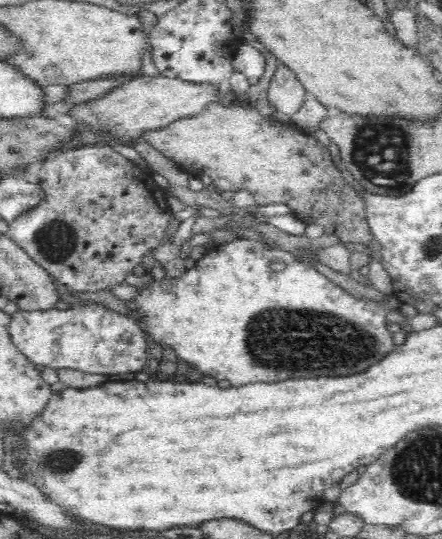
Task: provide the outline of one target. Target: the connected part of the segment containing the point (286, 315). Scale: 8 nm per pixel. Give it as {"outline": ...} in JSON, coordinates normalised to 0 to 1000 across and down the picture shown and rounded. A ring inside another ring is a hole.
{"outline":[[[532,440],[507,455],[473,455],[468,469],[443,486],[441,495],[419,501],[405,514],[346,518],[342,532],[319,534],[314,547],[285,564],[292,573],[324,584],[324,594],[310,599],[330,625],[360,636],[360,642],[387,644],[432,681],[486,699],[491,707],[514,703],[527,718],[541,718],[581,707],[622,711],[726,696],[803,696],[862,670],[896,642],[871,588],[880,570],[907,566],[900,553],[885,547],[873,564],[803,553],[686,488],[681,479],[672,481],[661,468],[595,453],[588,443]],[[618,484],[638,484],[645,499],[618,503]]]}

